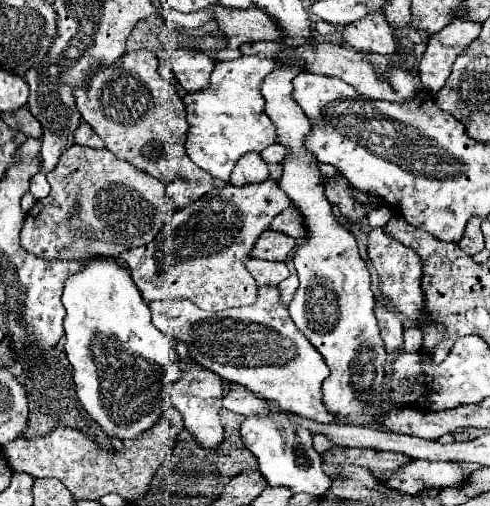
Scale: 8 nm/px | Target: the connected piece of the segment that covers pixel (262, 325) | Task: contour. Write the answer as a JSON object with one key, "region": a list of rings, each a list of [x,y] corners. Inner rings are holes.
{"region":[[[259,286],[255,304],[229,308],[217,314],[199,310],[189,300],[151,302],[149,308],[153,312],[153,324],[161,332],[181,338],[187,344],[191,358],[217,376],[237,382],[297,416],[321,424],[337,420],[321,402],[321,384],[327,378],[327,364],[293,324],[287,308],[279,300],[277,286]]]}

